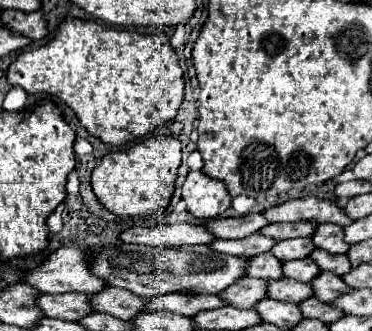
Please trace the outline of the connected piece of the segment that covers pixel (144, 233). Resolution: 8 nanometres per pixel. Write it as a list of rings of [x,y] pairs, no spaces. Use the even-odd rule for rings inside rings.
[[[176,223],[176,225],[156,225],[156,227],[130,227],[120,233],[122,243],[140,243],[150,247],[178,247],[178,245],[208,245],[214,235],[202,225]]]

